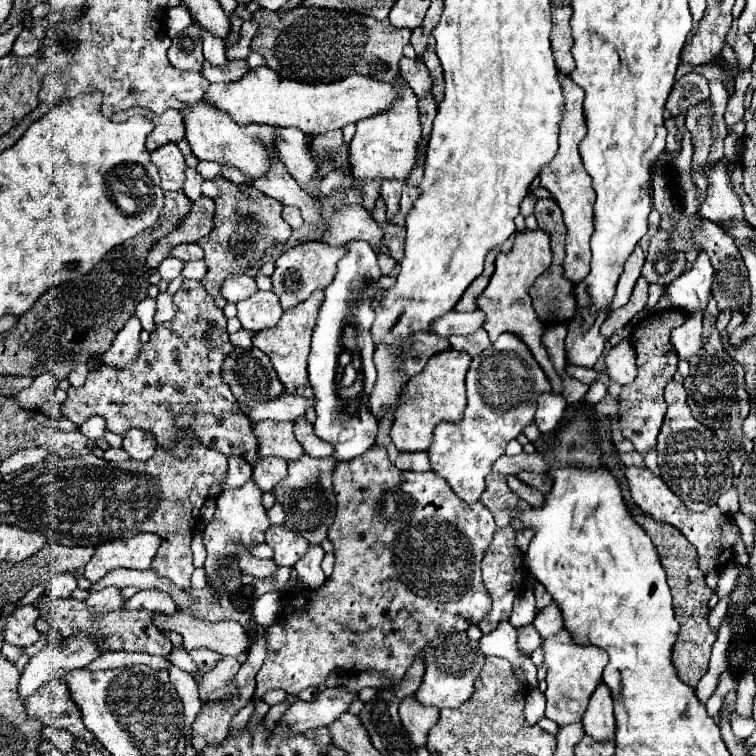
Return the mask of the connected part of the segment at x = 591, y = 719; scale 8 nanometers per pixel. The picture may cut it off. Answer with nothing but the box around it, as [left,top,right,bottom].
[584,683,614,741]

